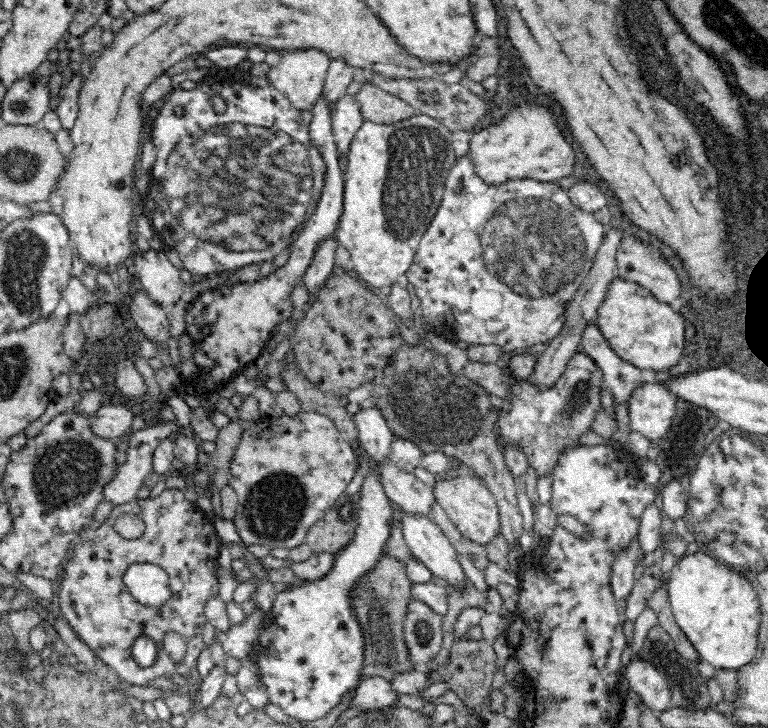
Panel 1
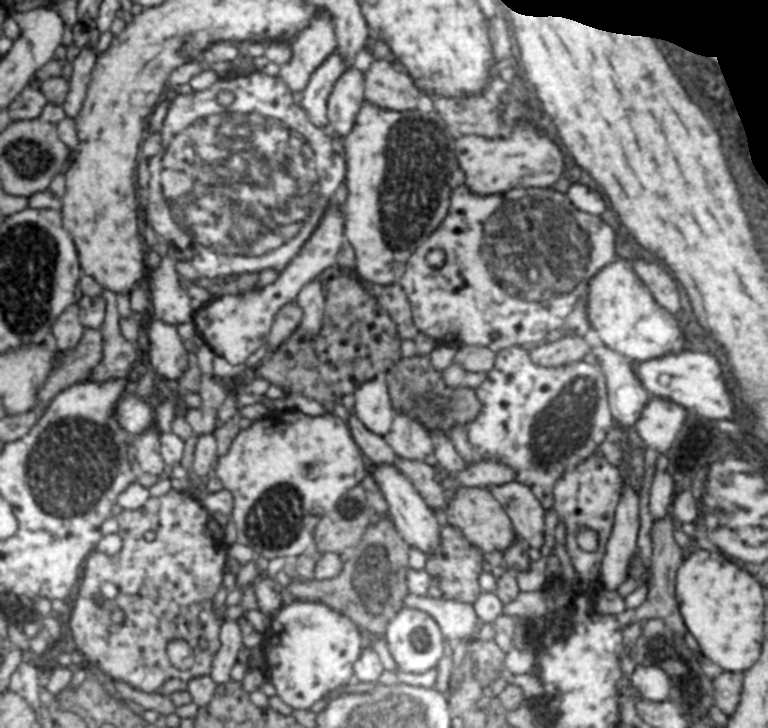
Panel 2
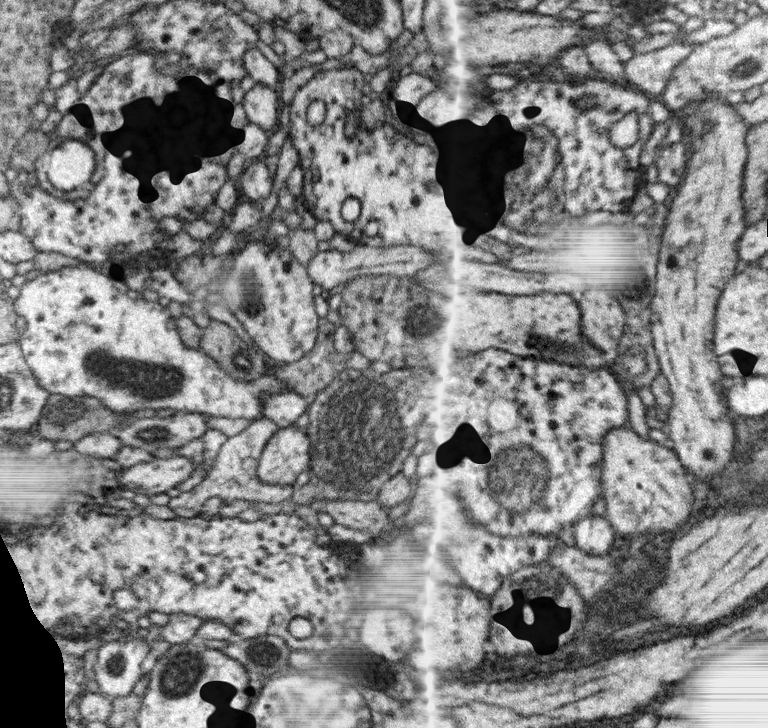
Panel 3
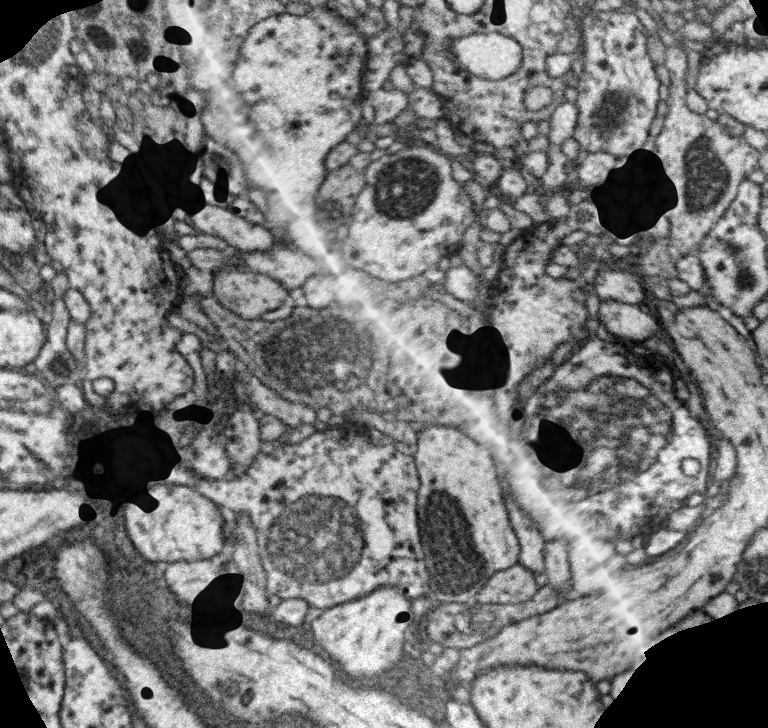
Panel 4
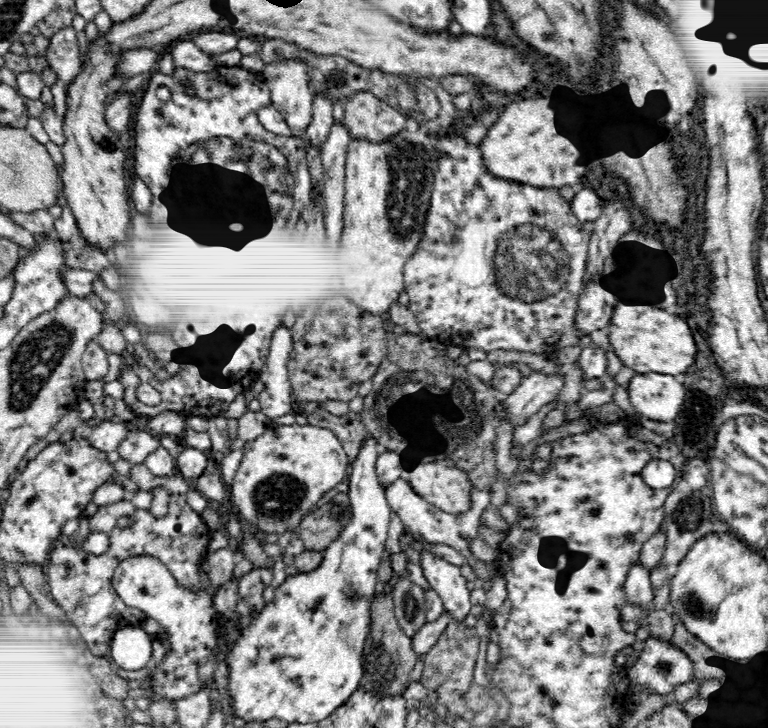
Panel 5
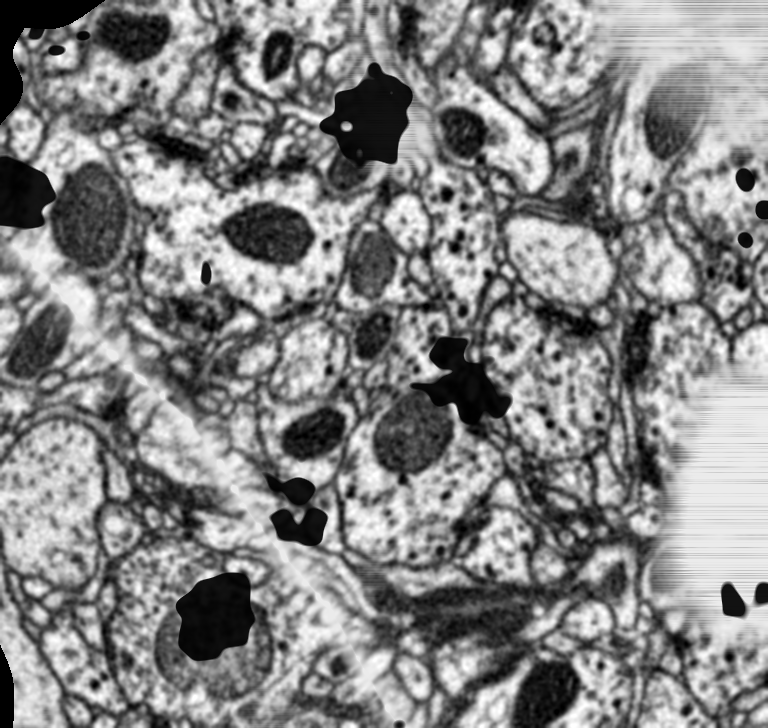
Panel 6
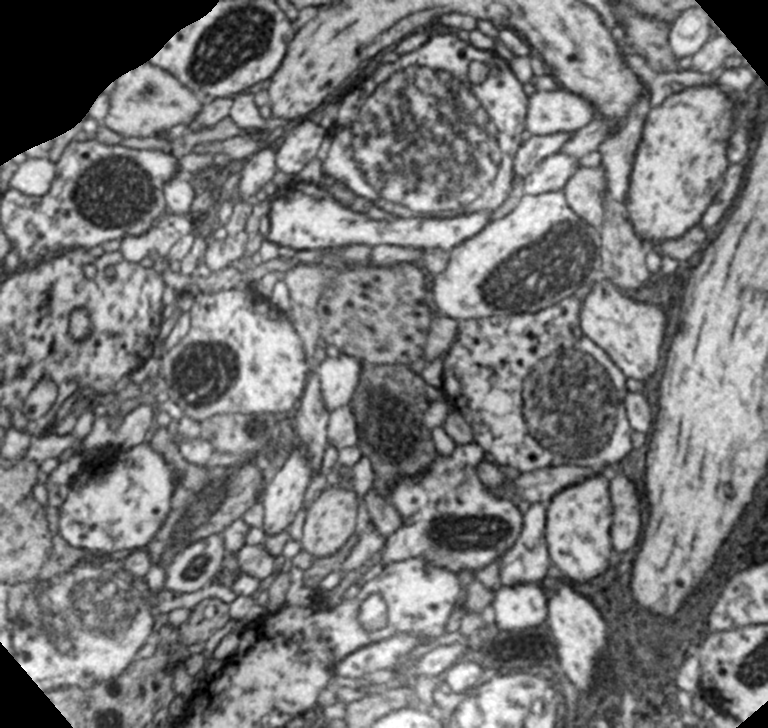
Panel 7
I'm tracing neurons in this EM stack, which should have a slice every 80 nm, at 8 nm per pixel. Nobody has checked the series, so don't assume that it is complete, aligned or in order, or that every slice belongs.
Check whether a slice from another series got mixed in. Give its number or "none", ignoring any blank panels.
6

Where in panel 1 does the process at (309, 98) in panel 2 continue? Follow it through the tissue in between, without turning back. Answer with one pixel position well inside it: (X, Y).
(232, 324)

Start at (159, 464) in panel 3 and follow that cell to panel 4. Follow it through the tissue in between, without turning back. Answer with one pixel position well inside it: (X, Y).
(243, 235)

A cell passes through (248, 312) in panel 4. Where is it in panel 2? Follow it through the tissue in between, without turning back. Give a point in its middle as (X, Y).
(482, 521)

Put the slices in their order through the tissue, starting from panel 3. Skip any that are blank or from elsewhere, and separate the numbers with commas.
3, 5, 4, 1, 7, 2

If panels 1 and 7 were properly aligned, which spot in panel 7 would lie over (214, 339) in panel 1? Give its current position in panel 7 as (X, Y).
(282, 211)

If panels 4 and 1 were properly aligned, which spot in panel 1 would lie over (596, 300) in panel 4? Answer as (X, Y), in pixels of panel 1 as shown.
(168, 305)

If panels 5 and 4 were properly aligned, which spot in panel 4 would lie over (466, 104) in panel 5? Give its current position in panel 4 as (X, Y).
(432, 641)

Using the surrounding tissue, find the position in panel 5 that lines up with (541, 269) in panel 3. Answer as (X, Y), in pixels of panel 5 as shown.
(319, 189)

